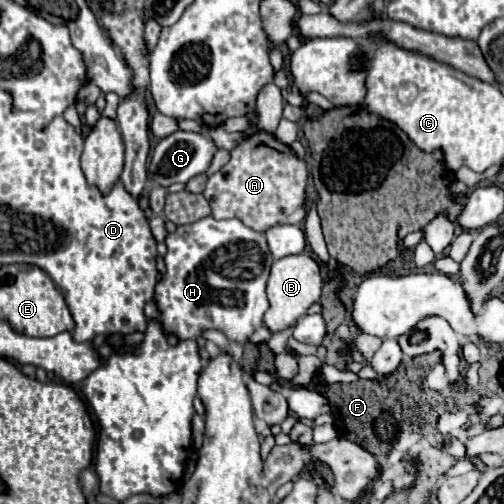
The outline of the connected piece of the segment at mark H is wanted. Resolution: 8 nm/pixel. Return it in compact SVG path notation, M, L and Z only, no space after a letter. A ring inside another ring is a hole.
M205 217L191 225L177 227L175 233L169 233L165 239L167 255L165 255L165 277L157 283L155 301L161 311L161 323L165 331L177 333L179 341L197 339L205 329L221 329L229 339L245 343L247 337L263 325L263 313L269 307L265 295L265 283L271 269L271 253L263 233L257 233L243 225L237 219L213 219Z

